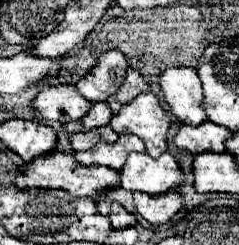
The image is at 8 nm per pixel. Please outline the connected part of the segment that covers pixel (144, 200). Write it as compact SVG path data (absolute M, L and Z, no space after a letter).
M177 191L161 193L157 197L149 193L135 193L137 213L153 225L167 223L177 211L181 211L181 207L183 207L183 197Z

